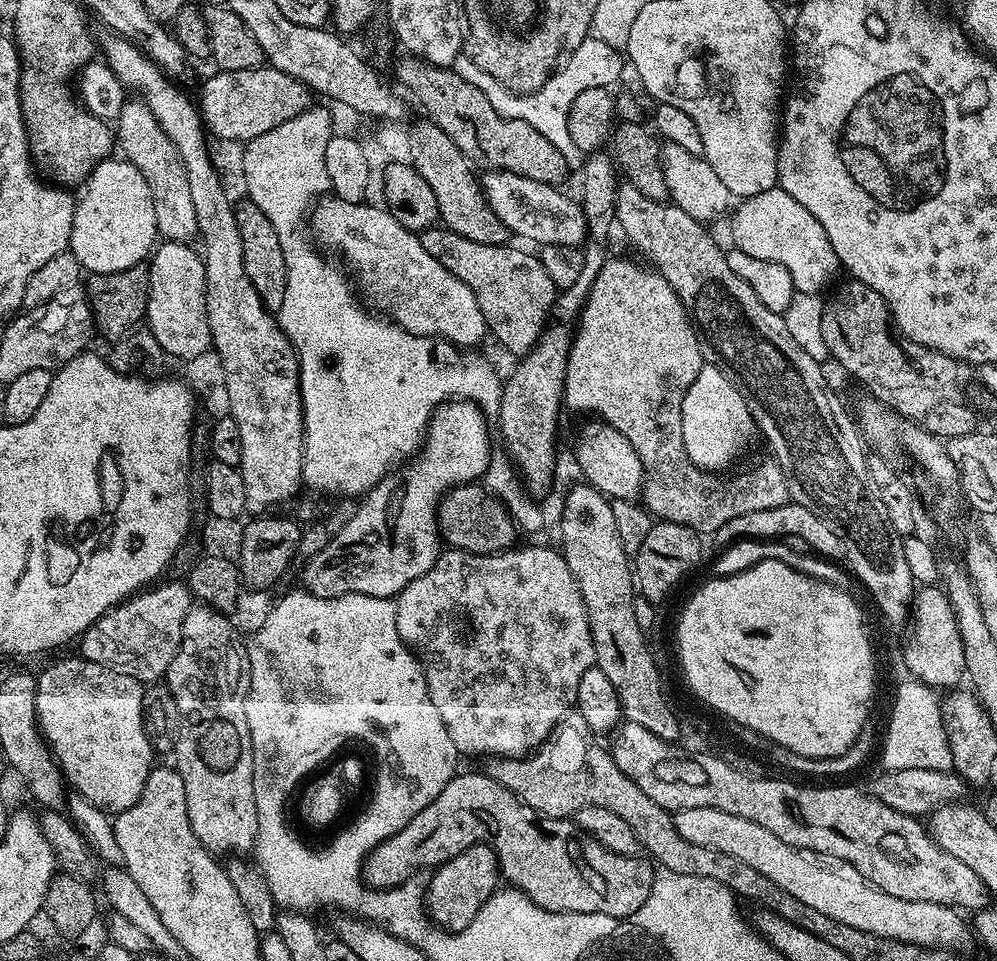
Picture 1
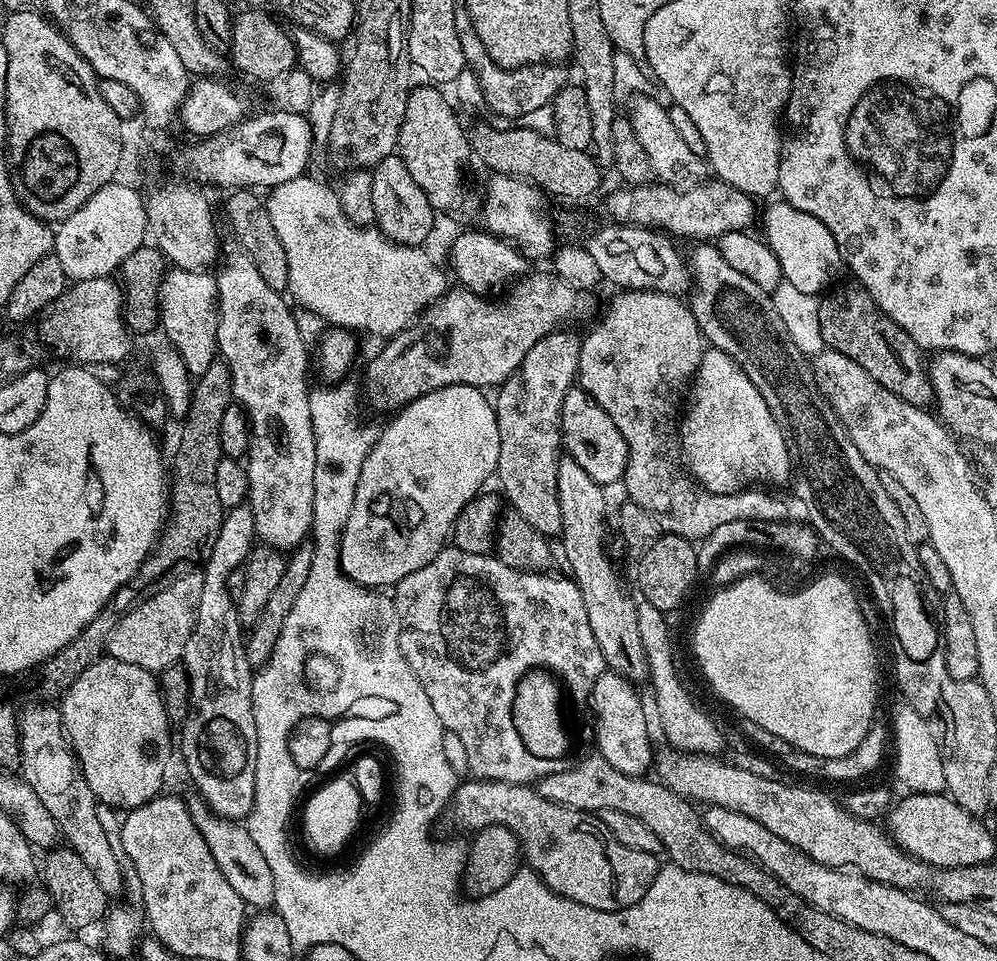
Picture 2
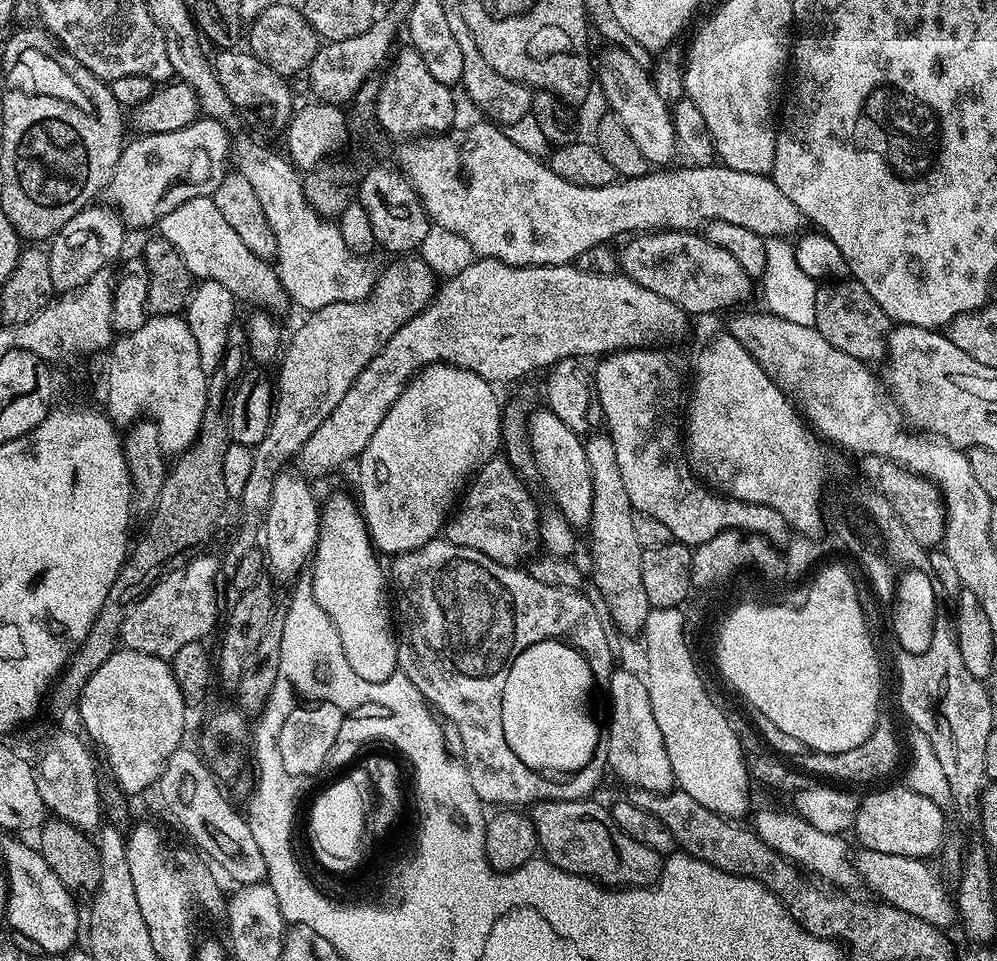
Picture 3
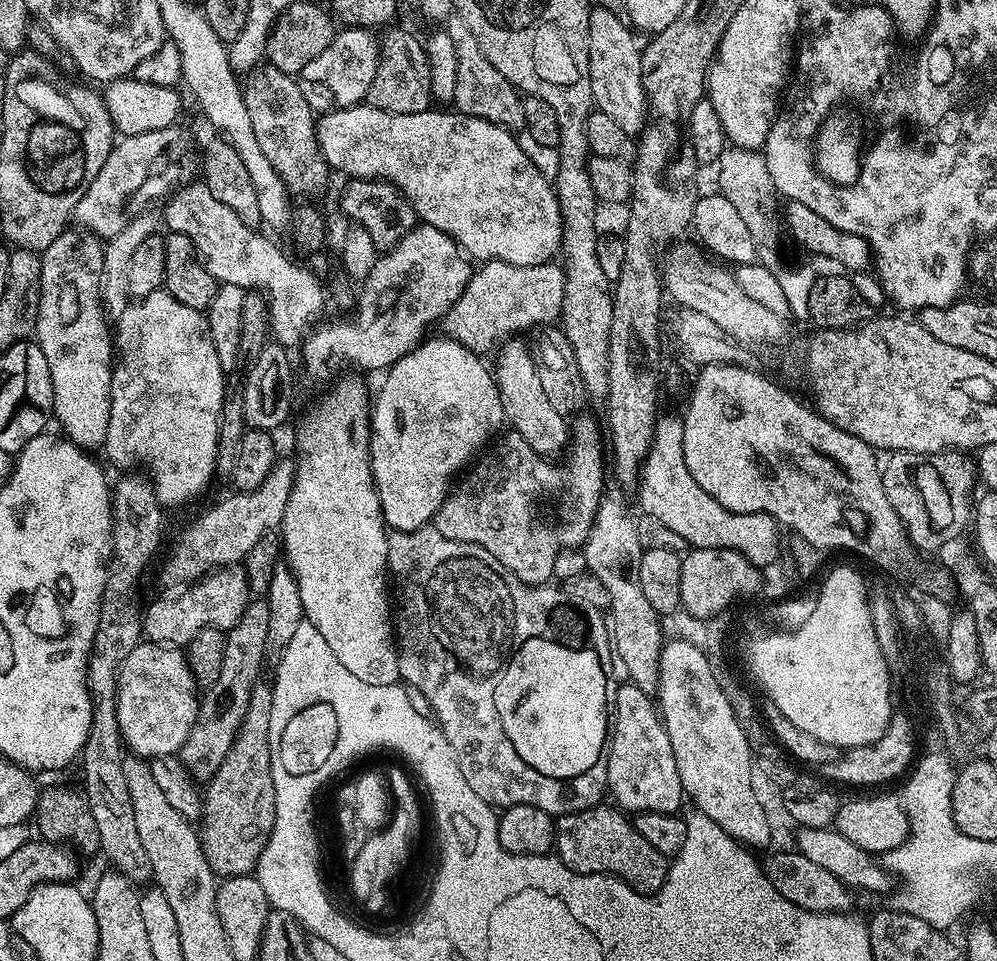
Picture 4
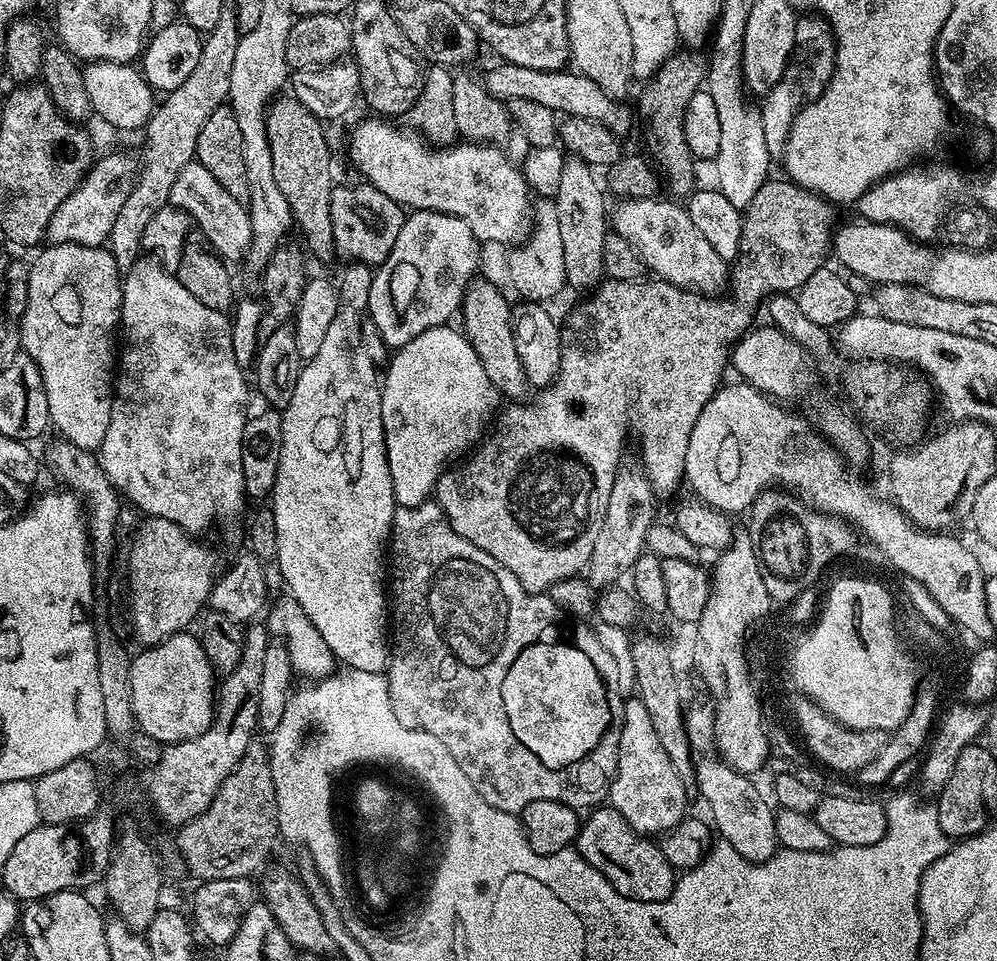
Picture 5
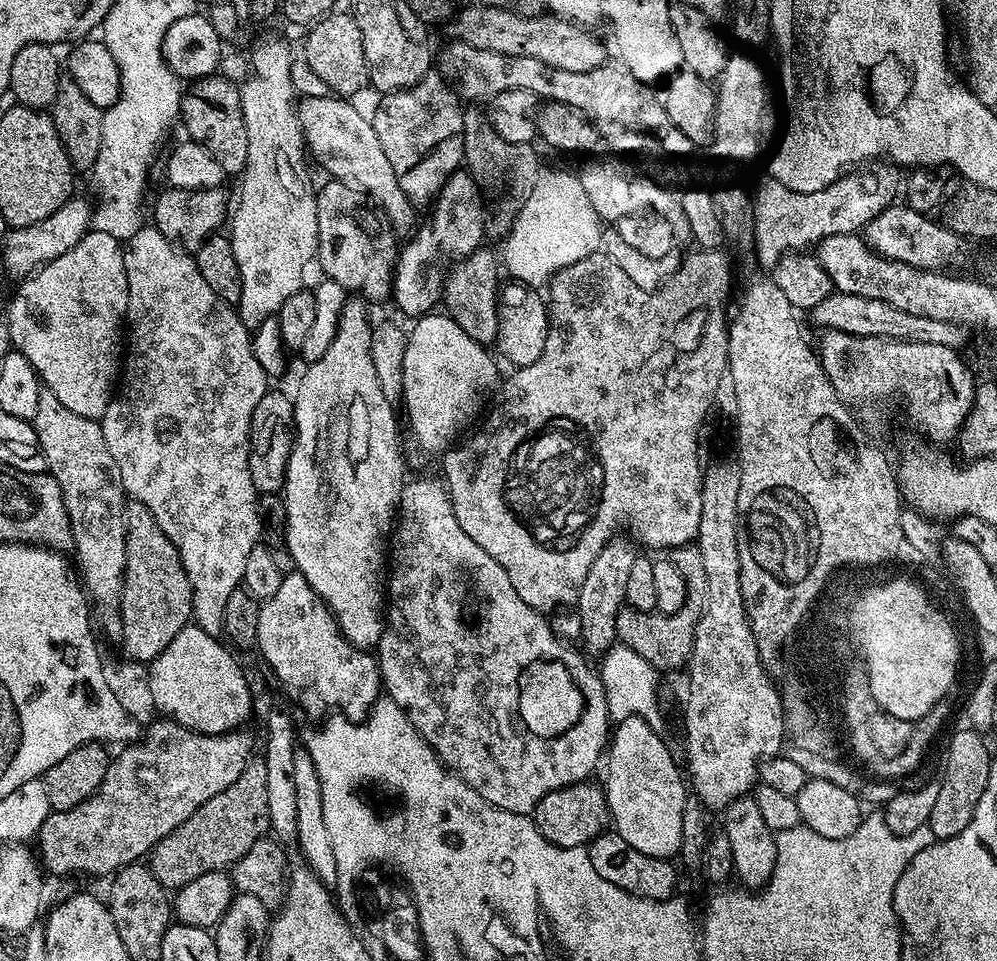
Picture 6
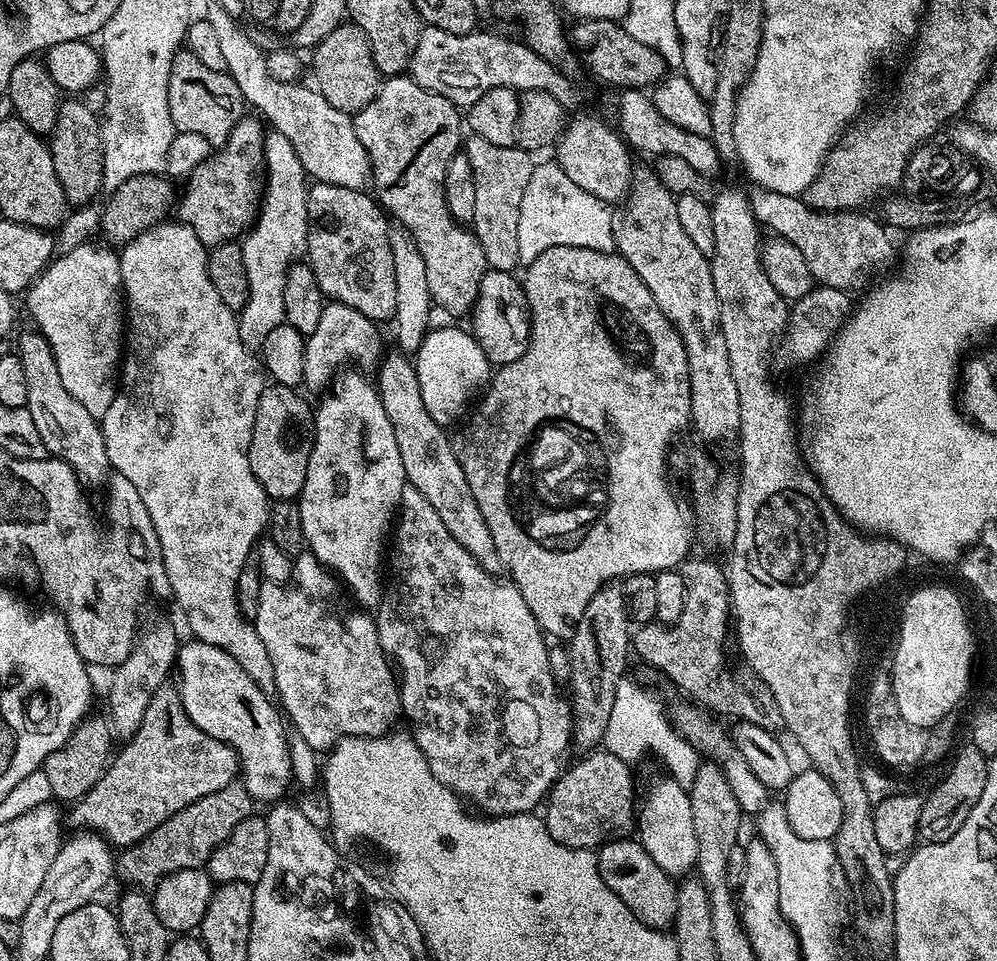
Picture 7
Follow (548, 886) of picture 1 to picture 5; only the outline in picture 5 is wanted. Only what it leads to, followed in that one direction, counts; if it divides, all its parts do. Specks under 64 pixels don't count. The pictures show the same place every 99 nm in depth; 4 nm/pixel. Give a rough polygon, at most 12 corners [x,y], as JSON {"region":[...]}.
{"region":[[611,806],[580,825],[580,857],[631,900],[670,898],[678,872]]}

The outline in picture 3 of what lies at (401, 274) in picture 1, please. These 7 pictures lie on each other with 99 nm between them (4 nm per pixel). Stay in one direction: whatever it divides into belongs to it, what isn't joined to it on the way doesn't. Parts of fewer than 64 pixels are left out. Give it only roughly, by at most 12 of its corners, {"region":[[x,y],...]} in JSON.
{"region":[[234,144],[278,242],[291,303],[365,300],[378,268],[303,193],[301,173]]}

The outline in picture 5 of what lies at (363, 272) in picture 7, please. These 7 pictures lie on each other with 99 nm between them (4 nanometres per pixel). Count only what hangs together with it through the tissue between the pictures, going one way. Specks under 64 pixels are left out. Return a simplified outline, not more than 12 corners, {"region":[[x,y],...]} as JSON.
{"region":[[367,182],[336,186],[337,257],[380,265],[405,209]]}

